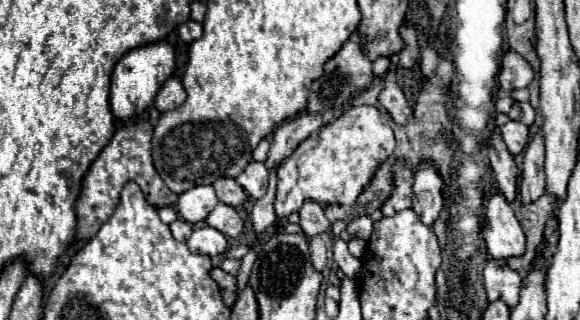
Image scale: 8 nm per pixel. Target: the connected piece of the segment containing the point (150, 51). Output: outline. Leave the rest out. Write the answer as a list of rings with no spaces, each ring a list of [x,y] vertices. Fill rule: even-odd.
[[[166,40],[150,42],[126,52],[112,72],[112,90],[110,90],[110,108],[112,114],[120,120],[128,120],[134,114],[142,114],[156,98],[156,92],[162,84],[174,74],[174,48]]]

